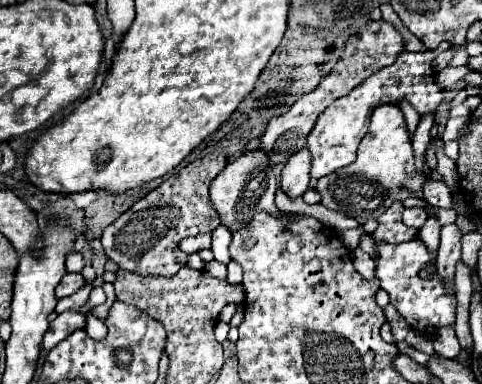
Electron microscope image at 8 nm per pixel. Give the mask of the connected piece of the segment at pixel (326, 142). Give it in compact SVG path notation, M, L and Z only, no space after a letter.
M449 41L441 43L437 49L431 49L431 51L419 51L419 53L401 51L401 55L397 55L393 65L383 67L381 71L377 71L375 75L365 79L365 83L359 83L357 87L353 87L353 91L349 95L335 99L319 115L315 127L311 129L311 133L307 137L307 149L311 153L311 177L319 179L319 177L329 175L329 173L337 171L339 167L345 167L355 161L357 147L359 147L363 135L367 133L369 117L375 107L399 105L401 101L407 101L421 117L427 113L435 113L443 101L443 89L437 85L435 69L431 65L433 65L433 59L445 49L451 49Z

